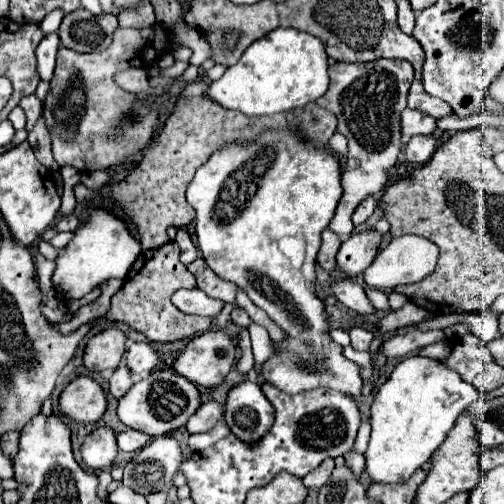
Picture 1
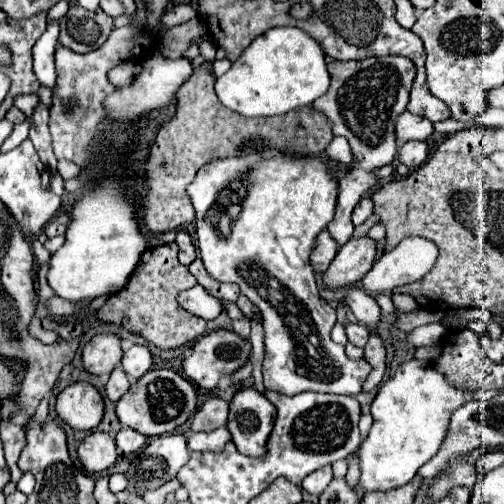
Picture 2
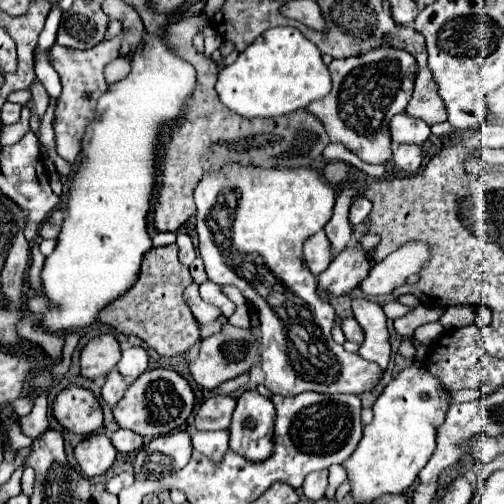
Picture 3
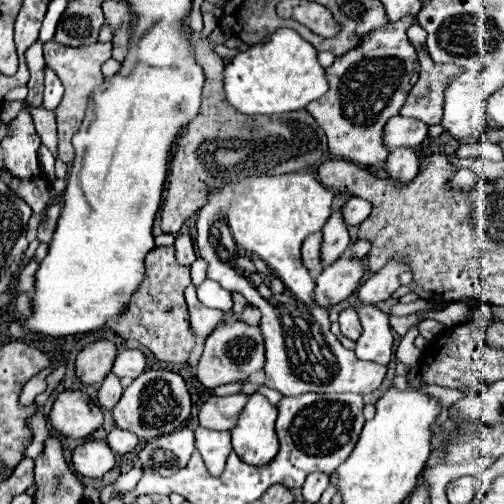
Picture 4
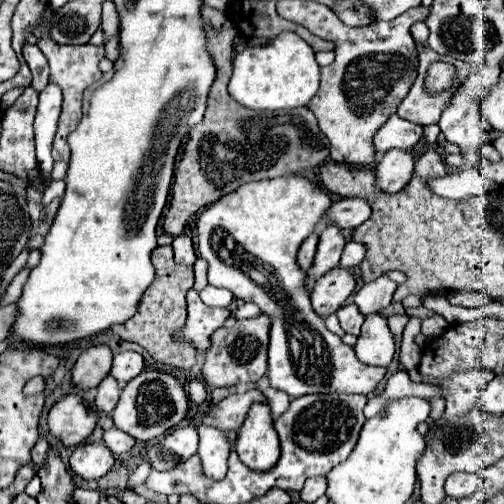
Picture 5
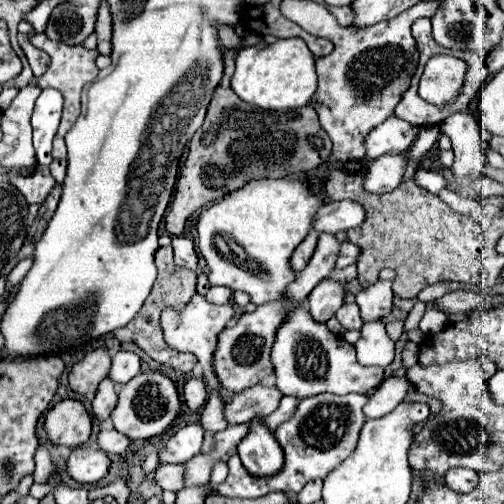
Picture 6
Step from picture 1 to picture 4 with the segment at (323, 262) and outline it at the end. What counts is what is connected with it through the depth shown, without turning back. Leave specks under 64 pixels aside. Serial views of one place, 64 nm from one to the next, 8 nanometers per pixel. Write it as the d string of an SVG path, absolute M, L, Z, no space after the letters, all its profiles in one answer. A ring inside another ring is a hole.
M322 232L310 234L302 244L302 262L312 274L320 274L324 270L324 264L320 260L320 248L322 248Z

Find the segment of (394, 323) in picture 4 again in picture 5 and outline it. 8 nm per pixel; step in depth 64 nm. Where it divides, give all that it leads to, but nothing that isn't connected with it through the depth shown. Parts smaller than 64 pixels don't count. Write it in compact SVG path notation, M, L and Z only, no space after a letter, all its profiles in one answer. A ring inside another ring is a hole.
M404 314L404 316L390 316L388 318L388 324L390 324L390 332L394 334L394 336L400 336L402 332L404 332L404 326L408 324L408 316Z

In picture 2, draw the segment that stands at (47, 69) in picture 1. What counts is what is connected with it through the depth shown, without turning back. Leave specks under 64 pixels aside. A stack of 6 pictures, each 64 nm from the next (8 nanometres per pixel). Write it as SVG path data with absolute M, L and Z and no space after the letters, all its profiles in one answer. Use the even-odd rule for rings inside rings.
M53 22L52 26L47 26L46 32L34 46L34 72L40 84L48 88L54 88L56 82L54 53L58 44L59 30L59 23Z

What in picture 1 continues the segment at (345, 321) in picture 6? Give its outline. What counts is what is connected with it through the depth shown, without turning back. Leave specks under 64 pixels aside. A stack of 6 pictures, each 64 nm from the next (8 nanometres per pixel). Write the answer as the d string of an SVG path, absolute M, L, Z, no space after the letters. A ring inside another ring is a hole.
M360 326L352 328L348 334L352 338L352 348L354 350L368 350L372 340L374 340L374 334L370 330L366 330L366 328L360 328Z

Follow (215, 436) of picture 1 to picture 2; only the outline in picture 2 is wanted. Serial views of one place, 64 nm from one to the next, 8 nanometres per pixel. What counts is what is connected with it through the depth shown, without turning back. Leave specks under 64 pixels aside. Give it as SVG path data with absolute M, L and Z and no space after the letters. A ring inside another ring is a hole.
M216 428L212 432L198 432L198 434L192 434L188 438L188 448L190 450L212 450L212 452L218 452L224 448L224 444L230 440L230 432L228 428Z

